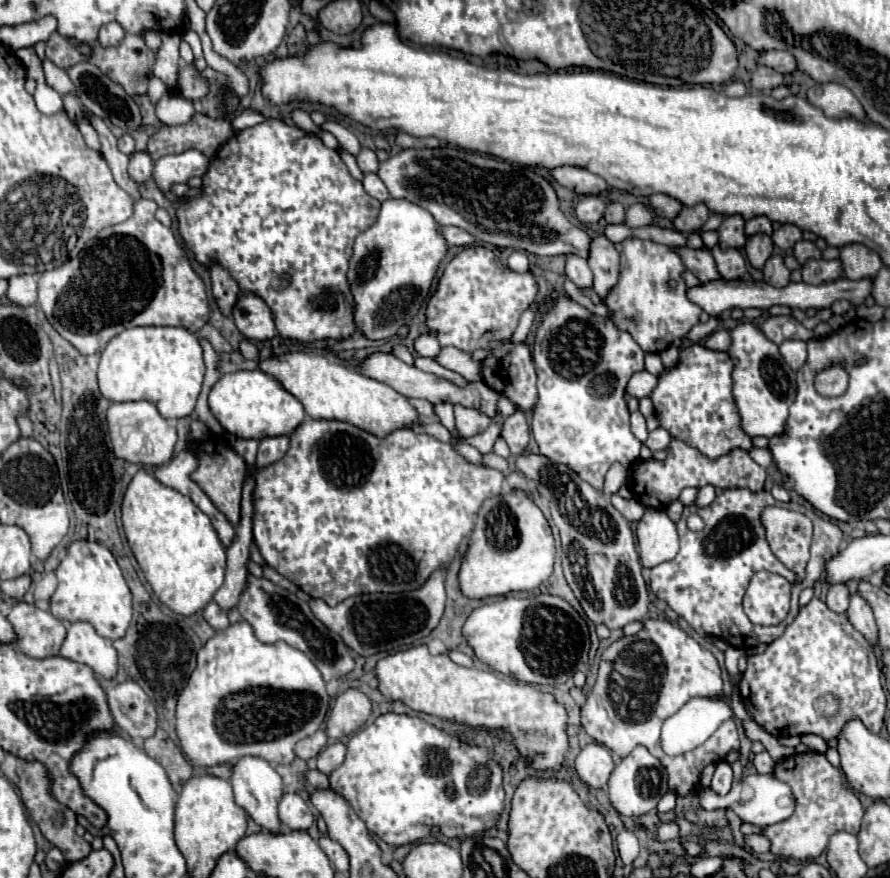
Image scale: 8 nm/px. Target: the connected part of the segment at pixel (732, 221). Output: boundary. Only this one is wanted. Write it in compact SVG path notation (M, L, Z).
M738 214L726 216L722 226L718 228L718 234L720 234L720 246L722 248L742 248L746 244L744 218Z

